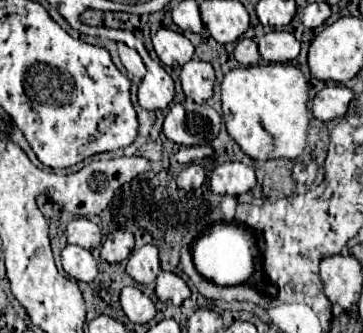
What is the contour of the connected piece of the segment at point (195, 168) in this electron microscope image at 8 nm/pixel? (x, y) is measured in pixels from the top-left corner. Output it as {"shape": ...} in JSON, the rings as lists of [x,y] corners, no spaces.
{"shape":[[[191,163],[189,167],[185,167],[179,177],[177,177],[177,187],[185,189],[185,191],[191,191],[191,189],[197,189],[205,183],[205,171],[201,165],[197,163]]]}

